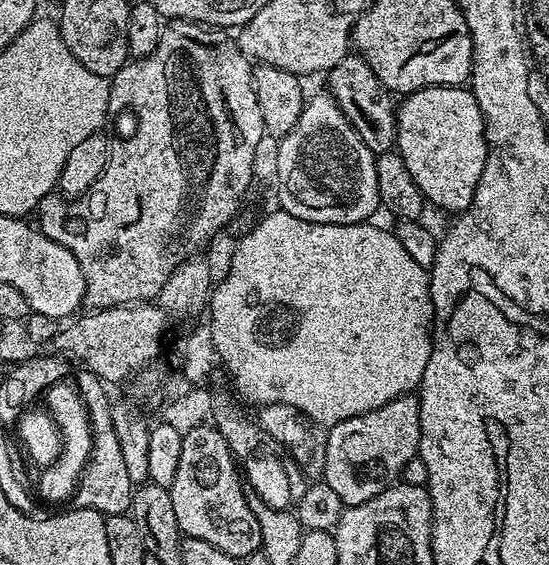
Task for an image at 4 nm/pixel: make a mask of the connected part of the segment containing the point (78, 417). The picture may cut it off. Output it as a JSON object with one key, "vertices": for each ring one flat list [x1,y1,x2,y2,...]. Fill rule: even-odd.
{"vertices":[[61,380,57,384,51,385,44,394,45,409,57,424,62,446,57,458,39,471,41,474,38,478,38,488,36,484,36,492,42,502,44,500,52,504,68,499,73,492,75,495,85,467,91,459,92,446,94,447,94,439,91,434,92,424,86,403,83,402,77,387,73,383,66,383,67,381]]}

